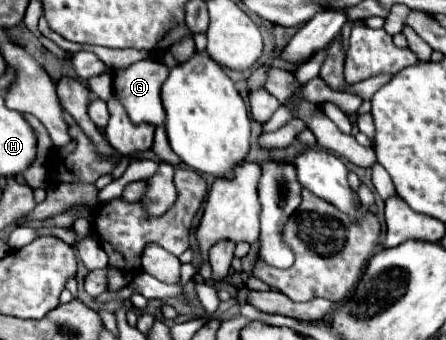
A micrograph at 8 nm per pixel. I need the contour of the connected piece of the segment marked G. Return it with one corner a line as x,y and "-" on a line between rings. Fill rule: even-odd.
152,59
138,61
138,63
130,65
128,69
114,71
114,81
112,81
114,95
120,99
122,107
126,109
126,113
128,113
128,117
134,125
148,123
154,129
164,125
166,113
164,113
164,105
160,101
160,89
162,89
168,75
170,75
170,69
164,63
158,63
158,61
152,61

